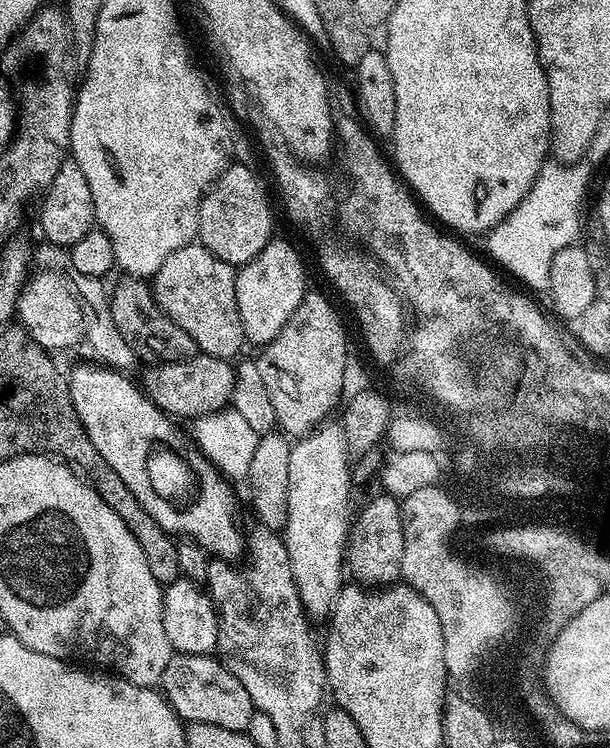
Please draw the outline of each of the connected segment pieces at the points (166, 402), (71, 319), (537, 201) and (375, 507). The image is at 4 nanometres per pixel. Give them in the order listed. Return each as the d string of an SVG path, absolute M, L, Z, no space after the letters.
M197 354L169 364L154 364L145 367L142 391L148 399L173 418L181 416L191 422L211 412L229 407L234 394L236 370L232 360Z
M40 270L29 275L16 303L19 327L28 331L34 342L49 350L72 348L85 339L84 305L64 275L60 270Z
M539 173L520 205L487 233L489 254L516 278L519 278L525 266L549 267L558 250L577 243L580 197L588 188L590 178L570 178L568 182L560 182L556 174Z
M379 494L360 513L355 513L350 524L346 545L346 568L353 581L364 586L391 586L401 579L402 518L400 500L387 494Z

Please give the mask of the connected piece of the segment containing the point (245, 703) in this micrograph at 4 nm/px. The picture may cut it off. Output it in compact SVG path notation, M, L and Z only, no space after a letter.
M212 654L173 655L164 671L162 692L181 721L210 722L214 726L222 726L222 730L244 732L254 711L246 686L242 686L242 682L238 682L227 666Z

